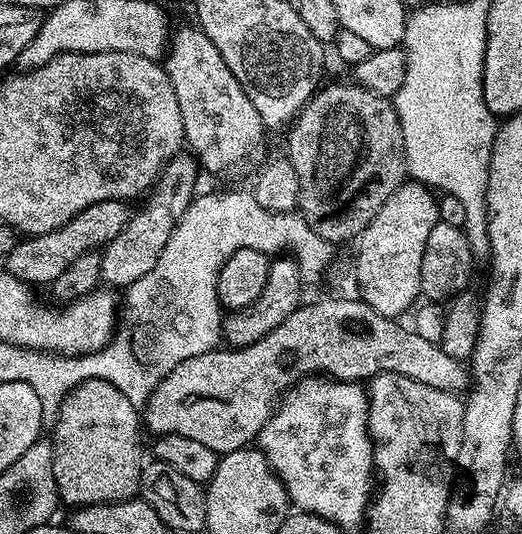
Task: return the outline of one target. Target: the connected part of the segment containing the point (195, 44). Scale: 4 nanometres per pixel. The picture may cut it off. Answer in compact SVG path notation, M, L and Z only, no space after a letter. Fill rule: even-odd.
M184 26L171 35L162 62L164 71L170 76L170 84L174 84L174 96L178 96L187 149L203 173L205 170L220 178L251 175L266 158L266 127L262 124L262 116L258 116L258 108L250 104L250 96L246 96L242 84L238 84L218 48L214 48L203 30L192 26Z

